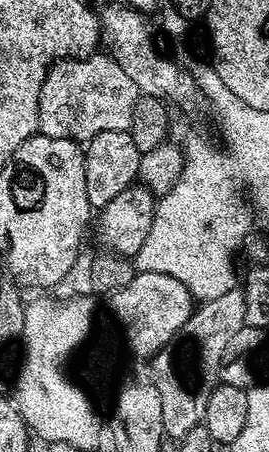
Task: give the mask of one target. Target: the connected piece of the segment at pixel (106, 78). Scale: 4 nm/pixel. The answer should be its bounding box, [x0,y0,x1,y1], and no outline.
[38,54,140,142]

